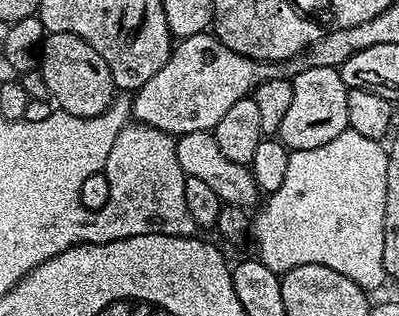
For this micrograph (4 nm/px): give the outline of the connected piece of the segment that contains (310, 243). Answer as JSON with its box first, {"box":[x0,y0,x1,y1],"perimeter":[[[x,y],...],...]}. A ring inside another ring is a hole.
{"box":[253,128,383,284],"perimeter":[[[349,128],[345,132],[341,132],[341,136],[333,136],[333,140],[329,140],[329,144],[321,144],[321,148],[291,151],[289,169],[285,171],[285,180],[281,184],[281,188],[277,188],[277,192],[266,195],[265,201],[262,203],[263,211],[253,218],[253,238],[255,234],[255,246],[259,249],[258,261],[276,272],[286,272],[301,264],[325,264],[325,268],[333,268],[333,272],[341,272],[360,284],[366,283],[366,278],[380,277],[383,269],[383,259],[380,257],[381,220],[383,219],[382,184],[383,154],[377,153],[373,139],[361,136],[353,129]]]}

